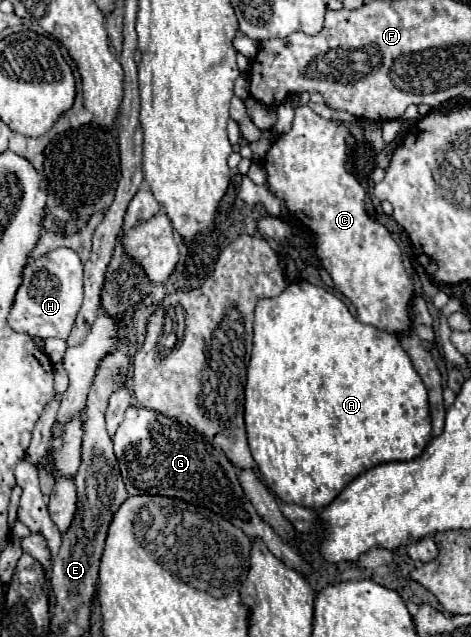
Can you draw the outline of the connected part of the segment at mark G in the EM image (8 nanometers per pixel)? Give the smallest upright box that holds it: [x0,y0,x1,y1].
[113,407,309,573]

